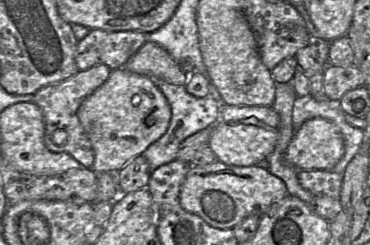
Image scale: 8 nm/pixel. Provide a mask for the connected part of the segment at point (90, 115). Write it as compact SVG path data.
M122 67L111 70L108 79L83 100L77 115L95 153L92 170L99 174L120 171L157 141L167 131L171 107L154 79Z

